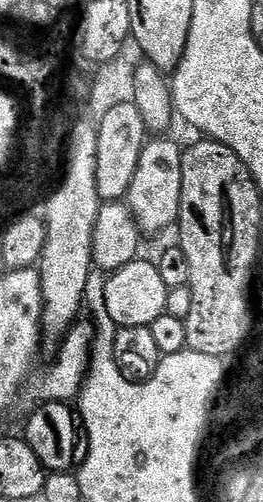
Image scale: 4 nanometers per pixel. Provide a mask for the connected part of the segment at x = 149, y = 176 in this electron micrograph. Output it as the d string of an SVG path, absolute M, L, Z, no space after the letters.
M152 138L145 143L142 158L138 158L138 170L134 170L134 182L130 182L130 190L126 197L128 208L134 214L141 233L144 234L164 232L180 219L184 153L181 145L164 139L168 138Z

